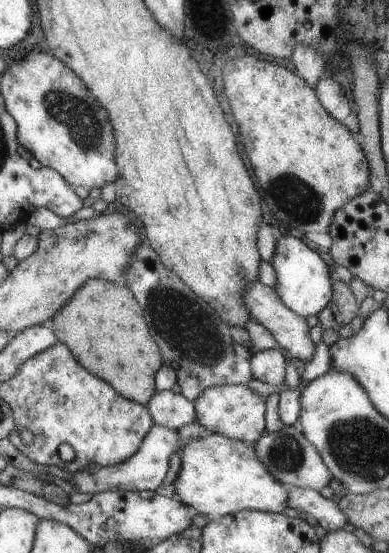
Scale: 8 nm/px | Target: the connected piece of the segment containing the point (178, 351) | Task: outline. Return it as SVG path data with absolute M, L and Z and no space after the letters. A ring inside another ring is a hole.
M144 243L133 252L123 280L128 288L134 288L138 304L146 308L146 318L150 314L150 332L154 332L154 340L158 338L160 316L158 348L162 348L163 364L176 371L179 393L193 402L208 387L246 385L253 378L250 360L257 352L249 334L242 327L226 325L202 297L196 296L160 262L160 256Z

